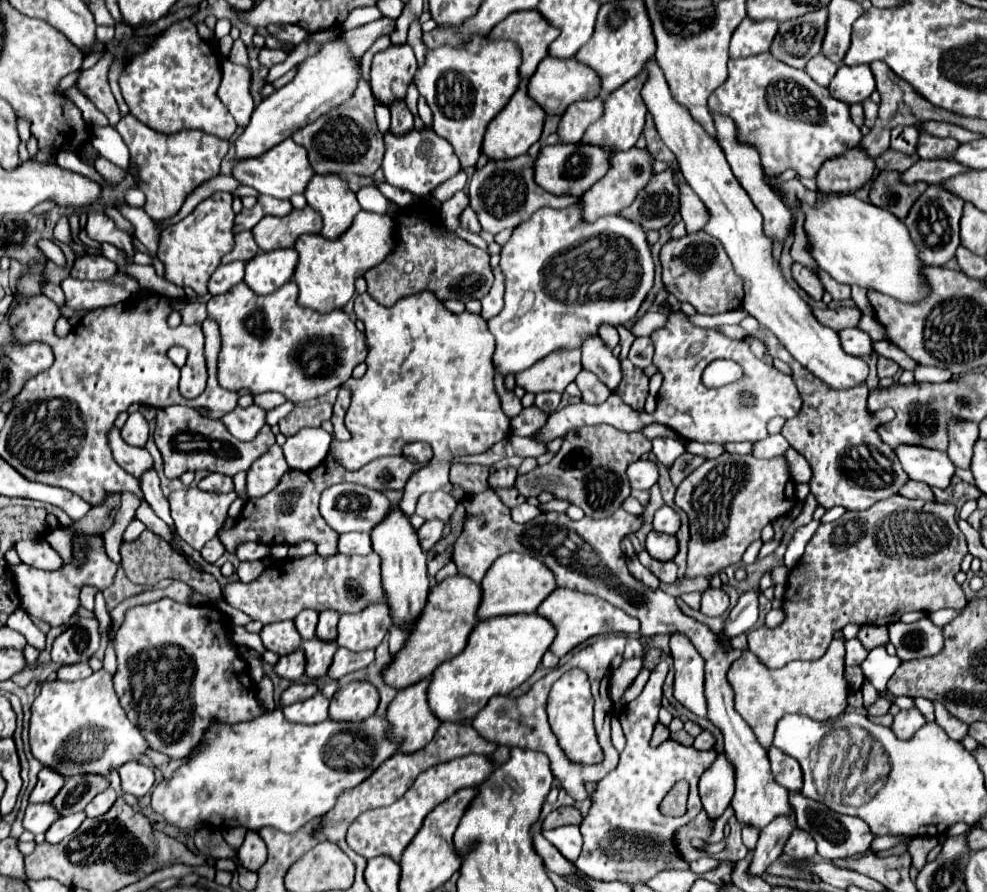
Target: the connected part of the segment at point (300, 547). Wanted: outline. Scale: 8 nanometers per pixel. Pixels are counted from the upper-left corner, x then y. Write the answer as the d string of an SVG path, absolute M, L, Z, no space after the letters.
M300 542L300 544L294 544L294 546L288 548L290 558L302 558L302 556L308 556L308 554L314 554L314 552L316 552L314 542Z

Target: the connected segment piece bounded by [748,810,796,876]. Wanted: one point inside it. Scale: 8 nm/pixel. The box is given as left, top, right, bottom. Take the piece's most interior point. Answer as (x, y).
(771, 843)

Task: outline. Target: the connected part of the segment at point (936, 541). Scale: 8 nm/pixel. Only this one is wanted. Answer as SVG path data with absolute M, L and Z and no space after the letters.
M900 494L880 500L868 510L846 512L842 518L830 524L820 524L812 540L806 544L806 552L788 576L784 598L784 622L778 628L760 626L748 632L748 648L766 666L780 668L792 660L816 660L820 658L834 632L846 624L892 624L902 612L940 608L964 608L966 598L954 576L960 572L960 562L966 556L966 540L954 520L956 508L952 504L910 500Z

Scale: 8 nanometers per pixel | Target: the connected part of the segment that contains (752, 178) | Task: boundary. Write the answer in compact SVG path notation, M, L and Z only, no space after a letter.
M712 114L712 118L714 118L714 126L716 126L718 144L722 146L734 176L738 178L740 186L748 192L750 200L754 202L754 206L764 216L764 234L766 234L766 238L770 238L772 242L786 242L786 238L790 236L790 228L792 228L794 218L792 218L790 210L784 206L784 202L778 198L778 194L766 184L766 180L764 180L766 174L764 174L764 168L762 168L762 162L760 162L760 154L756 152L756 148L752 144L738 140L736 122L734 120L730 120L728 116L720 116L720 114Z

